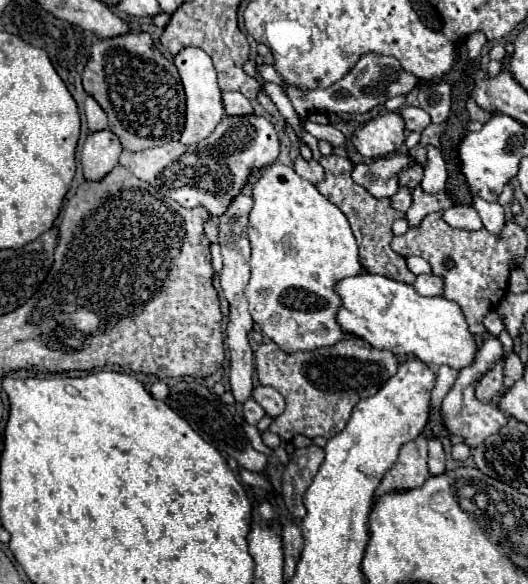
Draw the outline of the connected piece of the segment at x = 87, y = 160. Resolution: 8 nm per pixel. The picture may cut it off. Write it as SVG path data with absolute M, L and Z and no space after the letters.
M112 130L90 132L80 154L80 162L84 166L84 178L100 180L108 174L116 164L122 152L122 144Z

